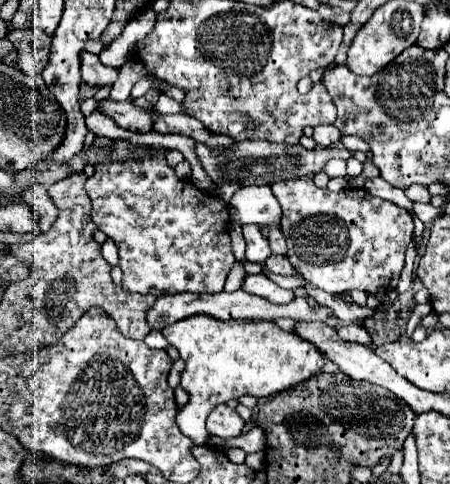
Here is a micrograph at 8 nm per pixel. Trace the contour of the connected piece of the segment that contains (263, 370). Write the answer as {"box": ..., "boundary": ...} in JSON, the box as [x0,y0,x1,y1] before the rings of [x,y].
{"box":[163,315,325,443],"boundary":[[[191,315],[165,327],[163,335],[185,361],[181,387],[187,391],[189,403],[177,413],[177,425],[193,443],[195,411],[209,413],[211,403],[227,403],[243,395],[253,395],[257,399],[277,395],[309,379],[325,363],[325,357],[311,343],[295,333],[279,329],[273,321],[221,321],[209,315]]]}

